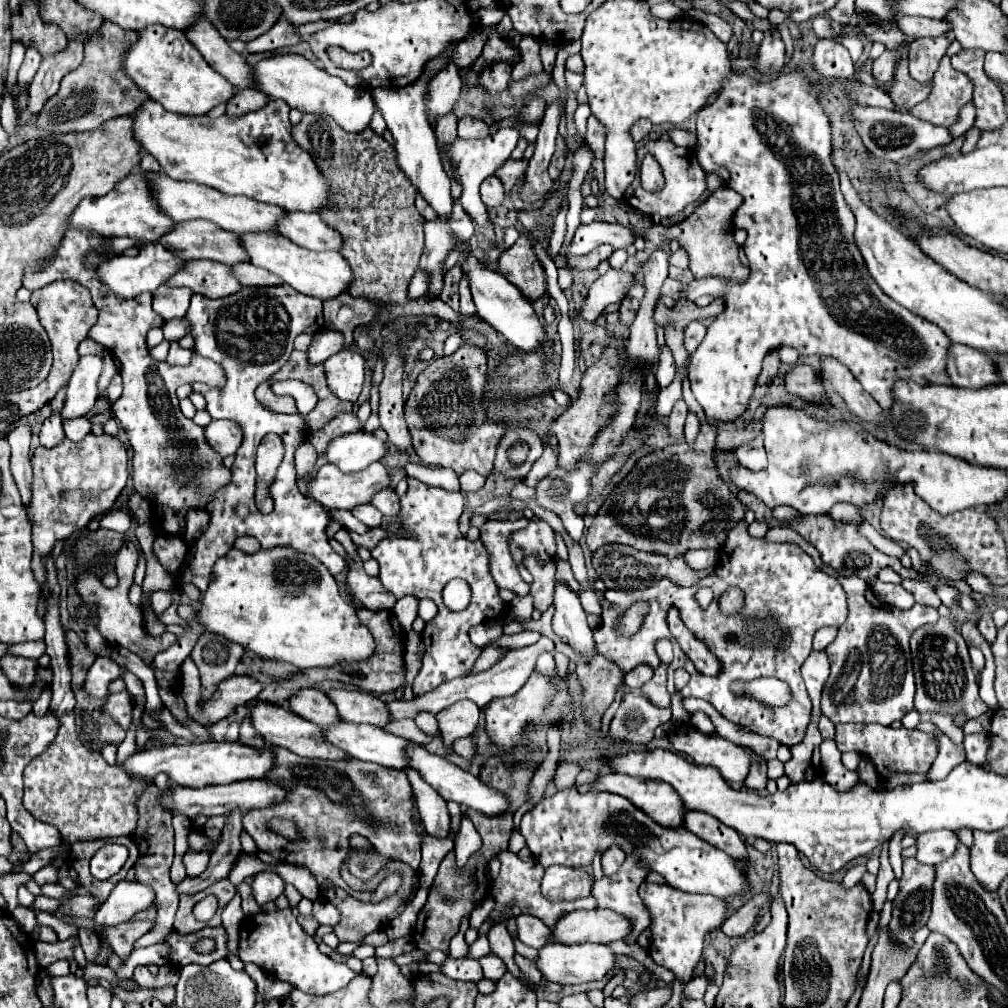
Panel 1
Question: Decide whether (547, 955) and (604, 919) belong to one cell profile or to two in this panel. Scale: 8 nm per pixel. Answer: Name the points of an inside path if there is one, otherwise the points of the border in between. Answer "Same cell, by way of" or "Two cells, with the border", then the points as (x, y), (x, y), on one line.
Two cells, with the border (550, 941), (553, 943), (565, 944), (568, 946), (574, 944), (587, 943), (606, 945)

